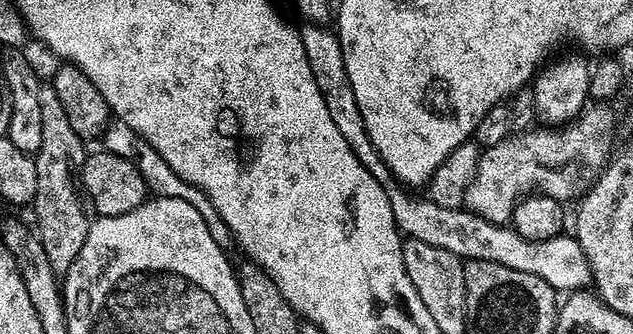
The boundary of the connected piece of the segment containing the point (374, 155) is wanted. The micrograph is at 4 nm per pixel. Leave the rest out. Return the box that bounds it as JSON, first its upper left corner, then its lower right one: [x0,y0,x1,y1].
[300,23,593,293]

